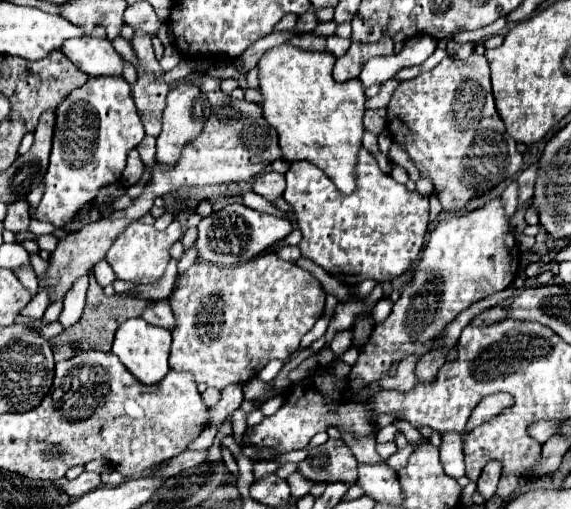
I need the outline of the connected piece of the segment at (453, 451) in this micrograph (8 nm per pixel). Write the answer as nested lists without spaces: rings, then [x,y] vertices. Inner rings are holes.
[[[445,433],[441,439],[441,463],[445,473],[451,477],[461,477],[465,475],[465,465],[463,465],[463,435],[461,433]]]

